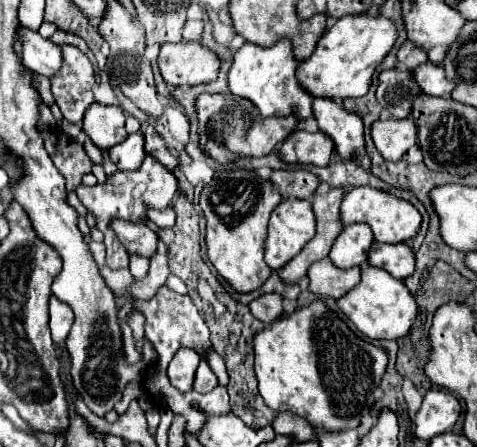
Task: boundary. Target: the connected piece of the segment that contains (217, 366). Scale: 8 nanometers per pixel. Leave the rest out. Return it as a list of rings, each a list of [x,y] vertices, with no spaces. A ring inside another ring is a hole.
[[[212,350],[208,352],[208,364],[212,368],[212,372],[218,376],[218,384],[226,386],[228,384],[228,374],[226,374],[226,366],[224,366],[224,360]]]

